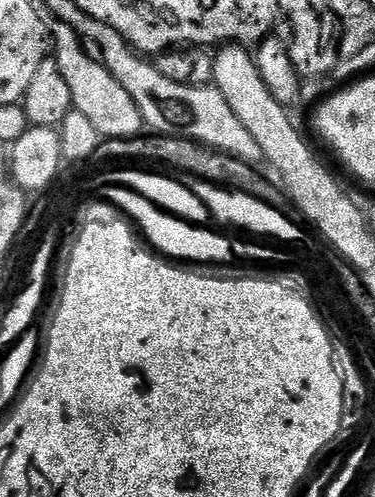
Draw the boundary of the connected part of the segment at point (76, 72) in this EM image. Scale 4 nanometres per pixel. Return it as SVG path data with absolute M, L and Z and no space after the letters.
M52 21L49 34L53 39L55 62L61 68L61 76L65 76L65 84L69 84L69 92L73 92L74 109L85 112L85 116L89 116L89 121L93 123L93 128L97 128L104 139L136 137L144 129L145 123L142 112L138 110L129 92L125 92L125 88L121 88L121 84L113 80L102 62L88 53L79 35L69 24Z

